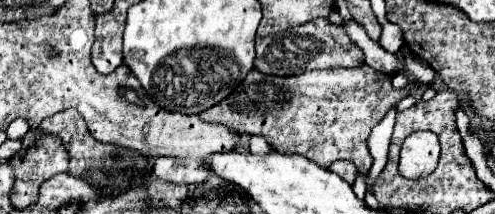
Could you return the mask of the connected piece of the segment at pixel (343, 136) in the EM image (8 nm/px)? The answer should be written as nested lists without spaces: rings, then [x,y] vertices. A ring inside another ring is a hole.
[[[366,63],[352,69],[304,71],[302,75],[276,77],[252,69],[246,79],[220,103],[212,105],[200,117],[210,123],[222,123],[236,133],[262,135],[280,153],[298,153],[320,167],[338,159],[350,159],[360,171],[368,171],[372,157],[366,139],[386,111],[414,93],[414,87],[392,89],[390,77],[378,73]]]

